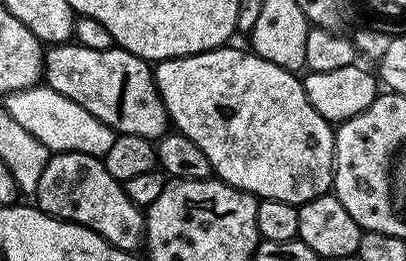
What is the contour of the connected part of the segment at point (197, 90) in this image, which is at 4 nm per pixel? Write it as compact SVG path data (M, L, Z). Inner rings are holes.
M222 47L206 53L196 53L190 57L176 57L156 62L153 69L153 82L157 85L158 95L163 99L163 107L167 111L172 128L178 133L187 135L187 139L191 139L191 143L197 144L202 149L203 155L207 155L207 159L211 163L213 173L220 180L234 185L235 188L243 190L244 193L251 193L258 199L279 199L283 203L291 203L298 207L306 205L307 202L316 197L326 196L333 187L334 126L325 121L323 115L319 115L319 111L315 111L315 107L311 107L305 94L302 78L296 72L283 67L275 67L275 63L267 63L267 59L258 57L252 51L244 53L241 49L229 48Z

